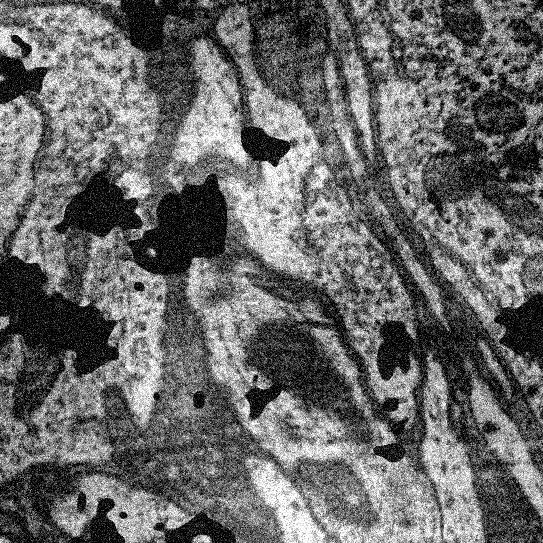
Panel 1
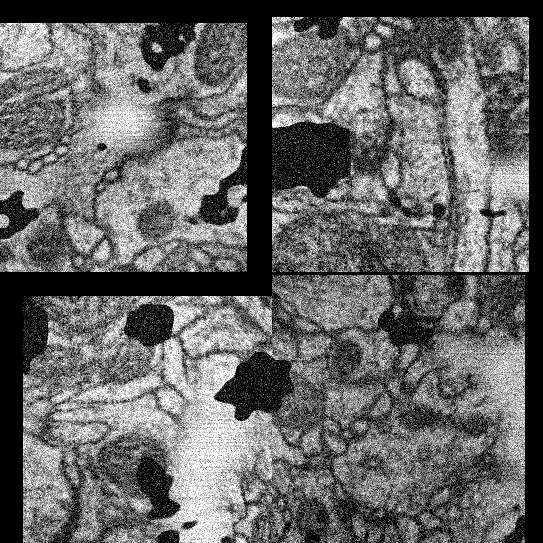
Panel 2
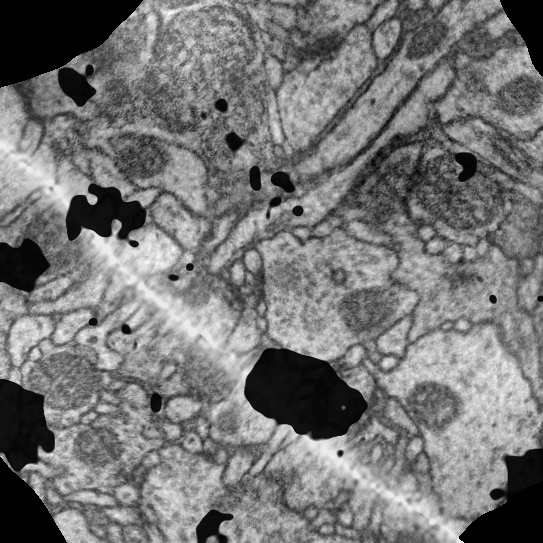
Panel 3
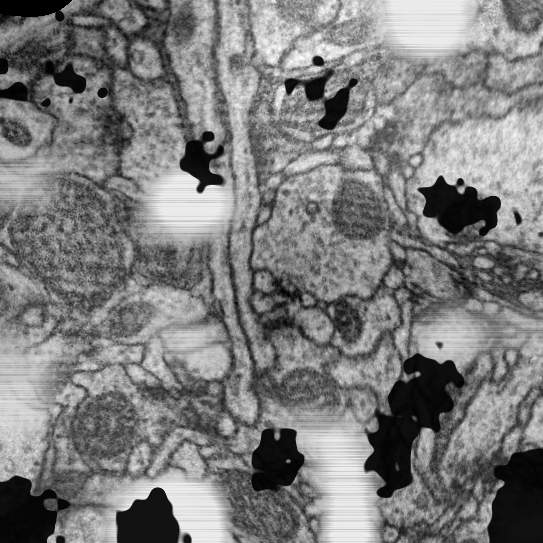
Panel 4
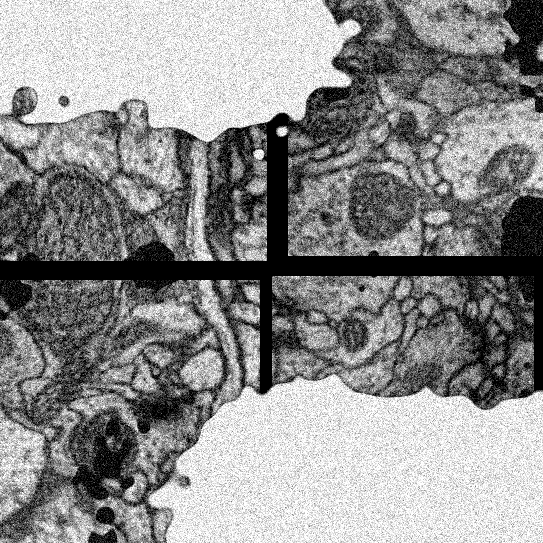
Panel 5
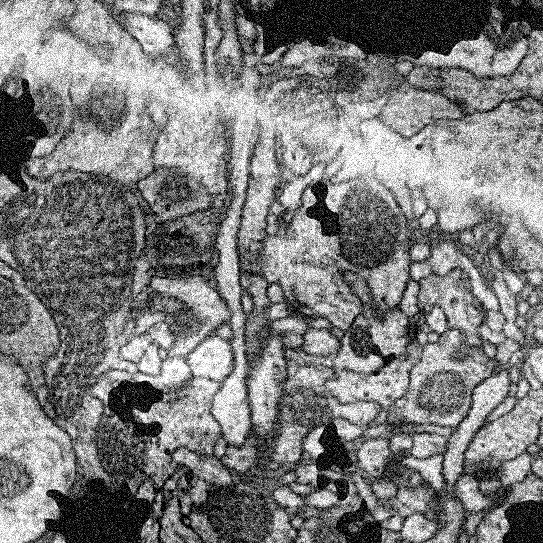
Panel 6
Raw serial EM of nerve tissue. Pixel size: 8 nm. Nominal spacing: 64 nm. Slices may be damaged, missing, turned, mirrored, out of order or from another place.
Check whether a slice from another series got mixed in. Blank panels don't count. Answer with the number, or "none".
1

